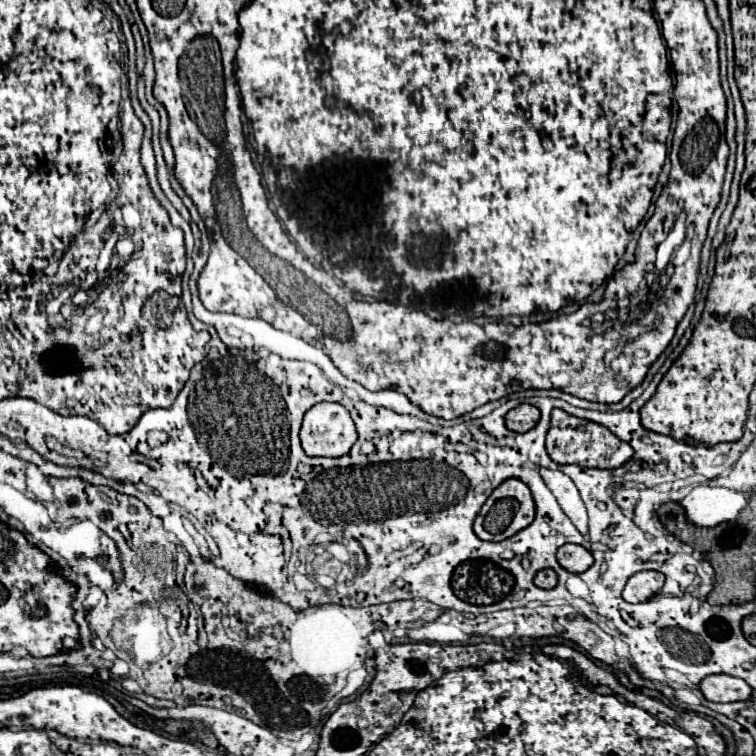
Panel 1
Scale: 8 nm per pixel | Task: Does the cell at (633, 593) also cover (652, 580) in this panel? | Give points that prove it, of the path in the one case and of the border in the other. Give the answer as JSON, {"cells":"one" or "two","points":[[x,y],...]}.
{"cells":"one","points":[[643,589]]}

